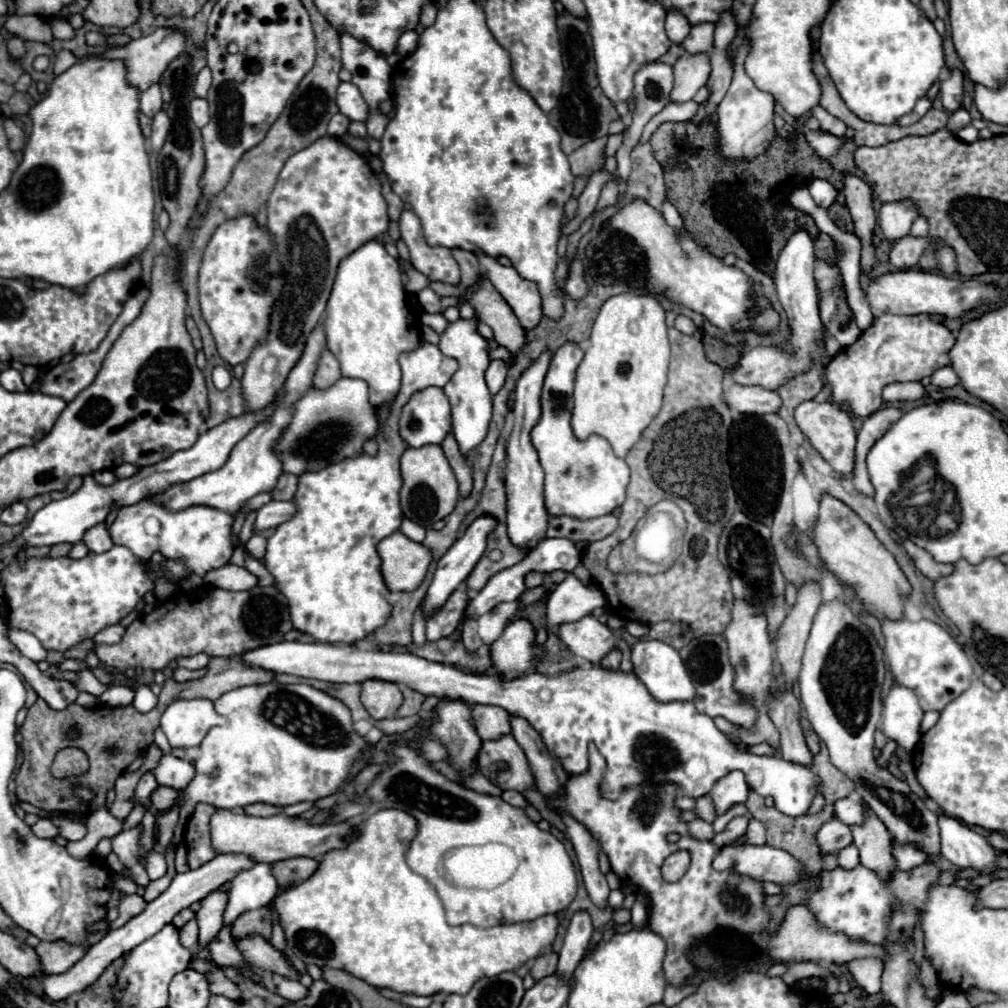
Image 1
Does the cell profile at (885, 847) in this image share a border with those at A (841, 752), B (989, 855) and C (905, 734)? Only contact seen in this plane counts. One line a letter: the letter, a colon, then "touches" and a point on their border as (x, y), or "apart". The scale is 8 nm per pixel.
A: touches (881, 820)
B: apart
C: apart

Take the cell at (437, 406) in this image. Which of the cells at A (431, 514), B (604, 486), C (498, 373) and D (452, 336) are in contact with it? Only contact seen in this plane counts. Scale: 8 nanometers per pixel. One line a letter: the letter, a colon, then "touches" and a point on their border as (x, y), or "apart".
A: touches (424, 445)
B: apart
C: apart
D: touches (450, 407)

